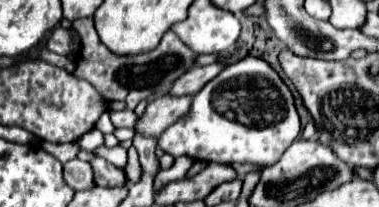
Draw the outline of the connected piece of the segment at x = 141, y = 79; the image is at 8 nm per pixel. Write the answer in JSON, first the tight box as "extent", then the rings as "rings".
{"extent":[72,16,198,110],"rings":[[[92,16],[74,20],[72,26],[82,38],[82,52],[78,56],[74,76],[90,82],[104,100],[124,100],[130,110],[134,110],[142,100],[152,100],[160,94],[164,96],[170,90],[170,84],[196,64],[198,54],[192,52],[182,40],[178,40],[174,32],[166,32],[160,44],[150,52],[136,56],[118,56],[100,42]]]}

